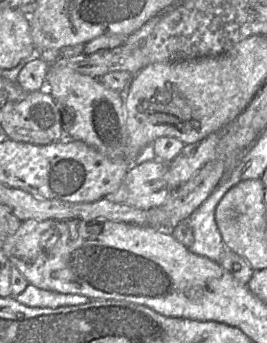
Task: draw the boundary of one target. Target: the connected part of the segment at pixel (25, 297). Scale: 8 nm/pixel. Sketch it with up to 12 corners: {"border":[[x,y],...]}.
{"border":[[28,284],[16,300],[28,307],[58,308],[88,303],[62,294]]}

